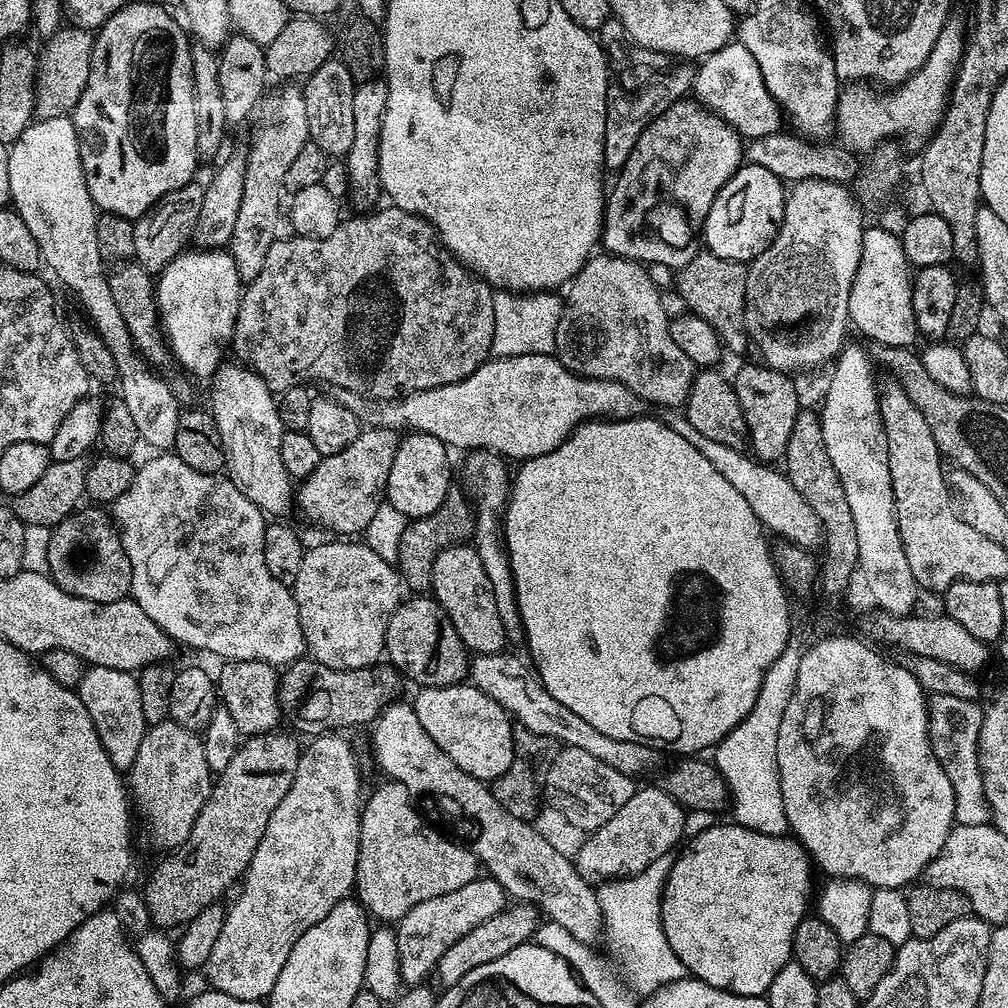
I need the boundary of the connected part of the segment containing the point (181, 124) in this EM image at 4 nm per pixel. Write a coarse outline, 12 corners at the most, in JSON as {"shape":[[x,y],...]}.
{"shape":[[125,2],[70,113],[100,212],[193,183],[189,33]]}

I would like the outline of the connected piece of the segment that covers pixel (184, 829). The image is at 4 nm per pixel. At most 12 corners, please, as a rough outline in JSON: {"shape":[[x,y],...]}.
{"shape":[[149,727],[130,796],[163,850],[187,844],[214,787],[204,741]]}

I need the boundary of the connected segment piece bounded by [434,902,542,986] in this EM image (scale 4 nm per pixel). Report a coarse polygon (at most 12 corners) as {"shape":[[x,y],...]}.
{"shape":[[509,903],[462,934],[436,965],[441,985],[535,937],[542,916]]}

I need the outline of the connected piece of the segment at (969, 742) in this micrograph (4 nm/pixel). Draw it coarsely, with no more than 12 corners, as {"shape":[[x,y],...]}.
{"shape":[[936,694],[928,737],[956,795],[956,824],[989,823],[984,708]]}

